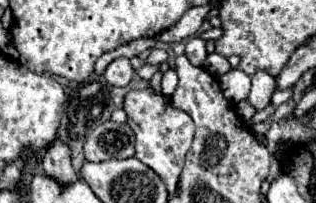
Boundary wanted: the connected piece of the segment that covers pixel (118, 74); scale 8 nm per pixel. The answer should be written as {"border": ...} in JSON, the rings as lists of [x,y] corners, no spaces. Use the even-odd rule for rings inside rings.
{"border":[[[119,57],[119,59],[115,59],[115,61],[105,69],[103,75],[105,75],[105,79],[107,79],[111,85],[115,85],[115,87],[125,87],[125,85],[129,85],[129,81],[131,81],[131,77],[133,77],[133,67],[131,67],[129,59]]]}

